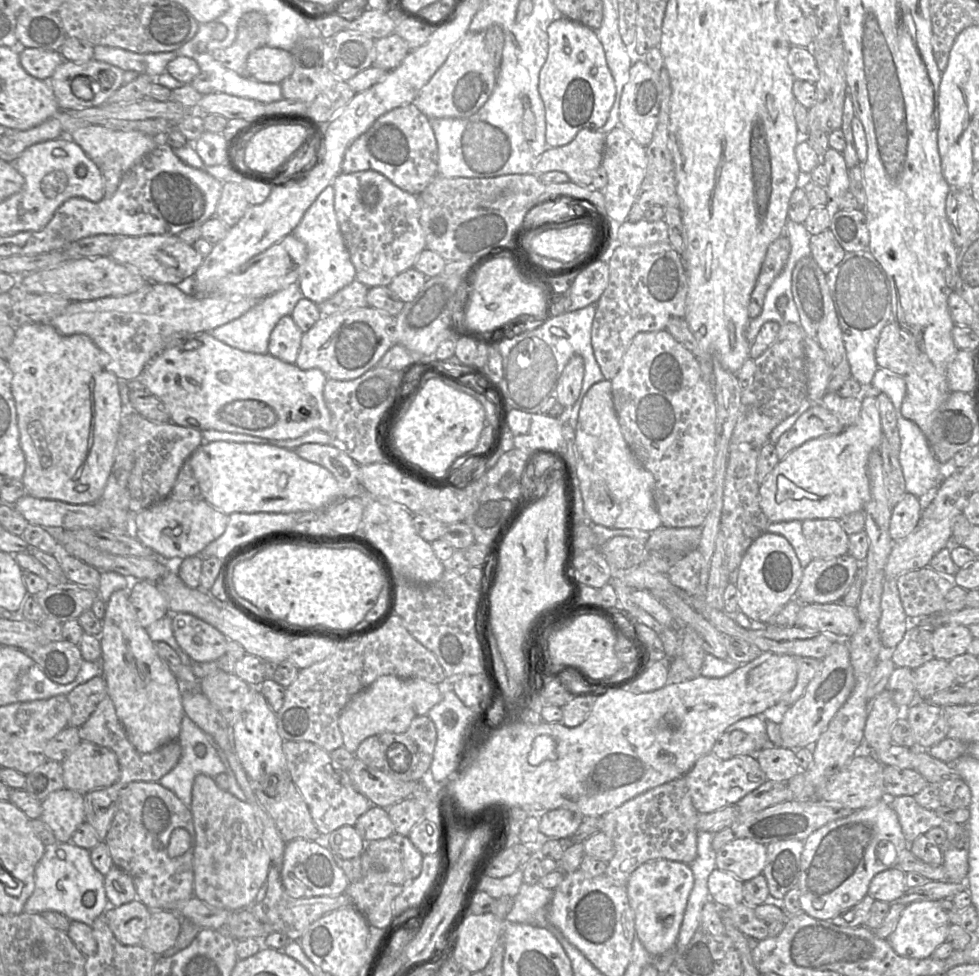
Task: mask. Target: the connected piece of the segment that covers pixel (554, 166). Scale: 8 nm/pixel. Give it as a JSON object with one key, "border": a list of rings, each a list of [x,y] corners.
{"border":[[[583,129],[565,146],[547,149],[537,158],[531,174],[541,175],[546,172],[560,171],[568,175],[571,182],[582,186],[592,184],[595,171],[602,163],[604,143],[607,133]]]}

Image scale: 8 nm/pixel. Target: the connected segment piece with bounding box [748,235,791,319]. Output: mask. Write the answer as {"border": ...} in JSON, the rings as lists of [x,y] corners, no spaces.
{"border":[[[781,235],[769,245],[756,285],[751,293],[748,306],[750,319],[760,315],[767,290],[784,268],[789,257],[790,248],[789,239],[785,235]]]}

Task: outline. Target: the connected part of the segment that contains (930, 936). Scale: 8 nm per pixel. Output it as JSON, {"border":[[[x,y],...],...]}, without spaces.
{"border":[[[939,900],[915,901],[906,905],[890,936],[886,939],[893,950],[905,958],[925,959],[946,941],[950,922],[942,910]]]}

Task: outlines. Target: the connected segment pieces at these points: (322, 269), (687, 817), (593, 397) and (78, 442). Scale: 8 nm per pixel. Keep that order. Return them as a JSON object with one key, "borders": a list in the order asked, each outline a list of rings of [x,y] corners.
{"borders":[[[[332,184],[327,186],[308,208],[293,234],[307,247],[307,259],[298,279],[303,297],[312,300],[315,304],[320,304],[355,280],[355,267],[350,259],[334,209],[334,188]]],[[[684,777],[649,789],[604,814],[600,817],[600,831],[612,839],[615,847],[605,875],[626,886],[634,870],[647,861],[668,859],[690,864],[697,856],[698,814]]],[[[610,380],[593,384],[586,393],[575,428],[576,476],[585,511],[591,520],[608,528],[652,532],[662,525],[654,500],[654,476],[635,457],[625,441],[612,397]]],[[[49,322],[16,328],[7,363],[13,373],[12,394],[26,460],[21,479],[26,494],[70,504],[89,504],[101,498],[115,461],[122,417],[127,411],[119,394],[119,378],[108,370],[109,361],[109,355],[85,334],[62,335]]]]}

